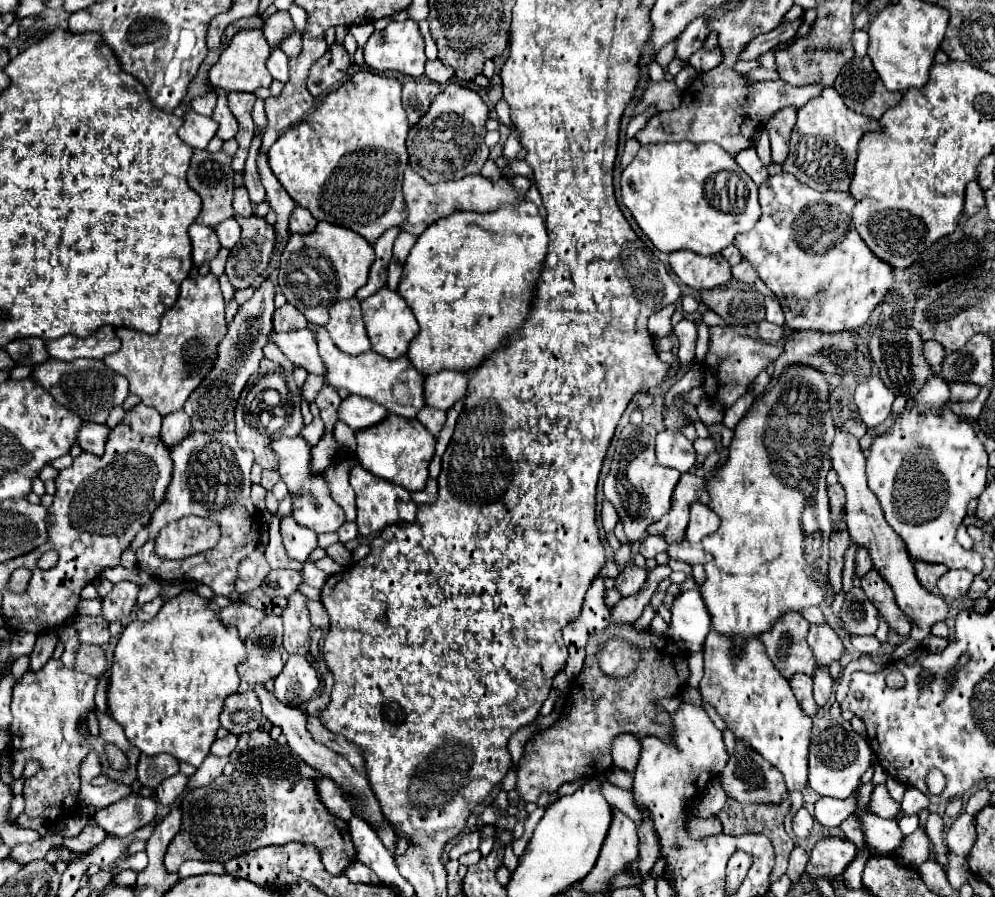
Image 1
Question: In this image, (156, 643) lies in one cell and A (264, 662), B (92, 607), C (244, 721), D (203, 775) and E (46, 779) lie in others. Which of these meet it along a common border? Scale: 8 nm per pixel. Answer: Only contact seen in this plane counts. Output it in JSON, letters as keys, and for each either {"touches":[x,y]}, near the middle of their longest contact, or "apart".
{"A":{"touches":[241,664]},"B":"apart","C":{"touches":[223,706]},"D":{"touches":[204,759]},"E":{"touches":[123,731]}}

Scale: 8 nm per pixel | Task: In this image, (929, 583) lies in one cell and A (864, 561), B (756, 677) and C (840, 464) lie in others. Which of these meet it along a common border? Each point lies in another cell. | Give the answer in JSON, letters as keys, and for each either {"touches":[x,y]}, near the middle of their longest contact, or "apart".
{"A":"apart","B":"apart","C":{"touches":[919,580]}}

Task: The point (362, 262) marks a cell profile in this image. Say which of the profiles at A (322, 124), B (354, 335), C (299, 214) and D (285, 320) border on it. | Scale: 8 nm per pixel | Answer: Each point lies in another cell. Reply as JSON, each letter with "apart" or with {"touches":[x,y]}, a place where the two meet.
{"A":{"touches":[347,229]},"B":{"touches":[333,304]},"C":{"touches":[306,233]},"D":{"touches":[300,312]}}

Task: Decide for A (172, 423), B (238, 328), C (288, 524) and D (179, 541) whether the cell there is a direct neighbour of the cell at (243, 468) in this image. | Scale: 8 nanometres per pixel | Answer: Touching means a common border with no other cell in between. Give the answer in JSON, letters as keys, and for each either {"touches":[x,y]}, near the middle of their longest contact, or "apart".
{"A":{"touches":[182,439]},"B":{"touches":[212,431]},"C":"apart","D":{"touches":[188,555]}}

